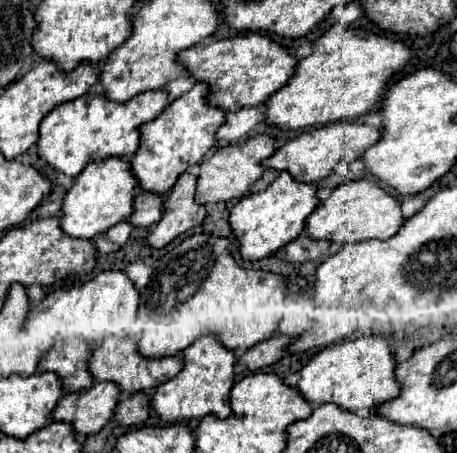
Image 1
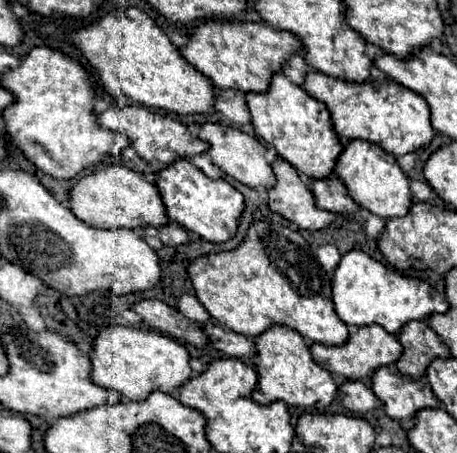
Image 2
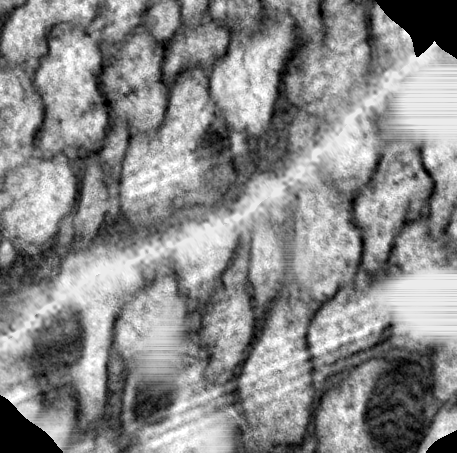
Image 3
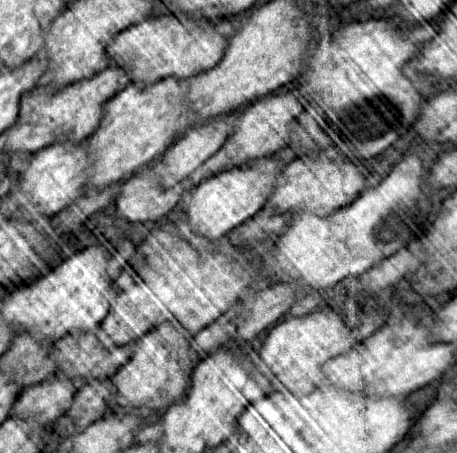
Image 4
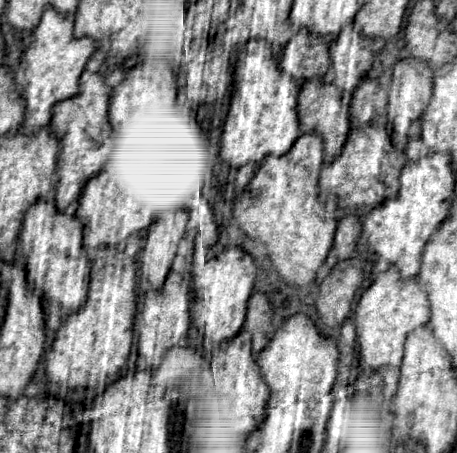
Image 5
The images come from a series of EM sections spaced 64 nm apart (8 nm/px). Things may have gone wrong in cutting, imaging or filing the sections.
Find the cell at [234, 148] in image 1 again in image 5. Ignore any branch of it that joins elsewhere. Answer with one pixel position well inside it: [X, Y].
[158, 255]

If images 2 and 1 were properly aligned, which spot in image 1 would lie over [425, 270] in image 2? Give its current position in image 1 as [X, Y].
[39, 292]

